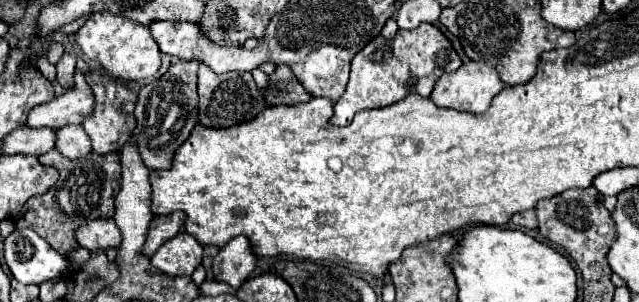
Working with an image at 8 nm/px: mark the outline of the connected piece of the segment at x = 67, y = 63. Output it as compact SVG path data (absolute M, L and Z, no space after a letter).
M66 52L60 58L60 62L56 64L56 80L60 82L60 86L72 88L74 86L74 72L76 72L76 58L74 58L74 54Z

